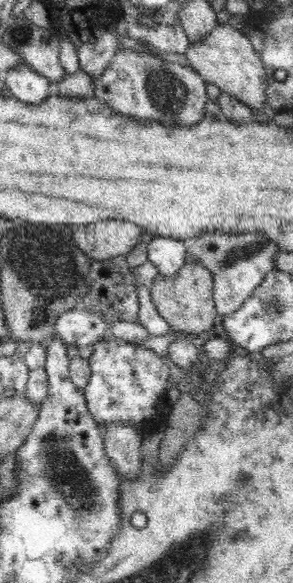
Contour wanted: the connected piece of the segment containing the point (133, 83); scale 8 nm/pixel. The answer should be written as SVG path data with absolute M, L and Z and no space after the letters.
M122 48L104 75L95 82L95 98L124 116L156 121L164 127L192 127L205 118L209 102L206 82L182 59L159 54L136 53Z

